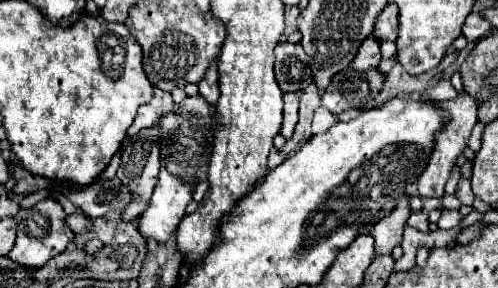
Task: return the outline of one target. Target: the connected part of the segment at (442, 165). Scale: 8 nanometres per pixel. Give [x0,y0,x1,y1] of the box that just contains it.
[418,94,478,198]

